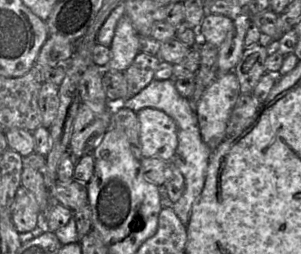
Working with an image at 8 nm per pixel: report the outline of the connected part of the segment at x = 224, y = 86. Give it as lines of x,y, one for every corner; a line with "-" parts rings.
233,71
219,74
201,96
196,115
203,141
216,149
226,139
232,109
240,95

